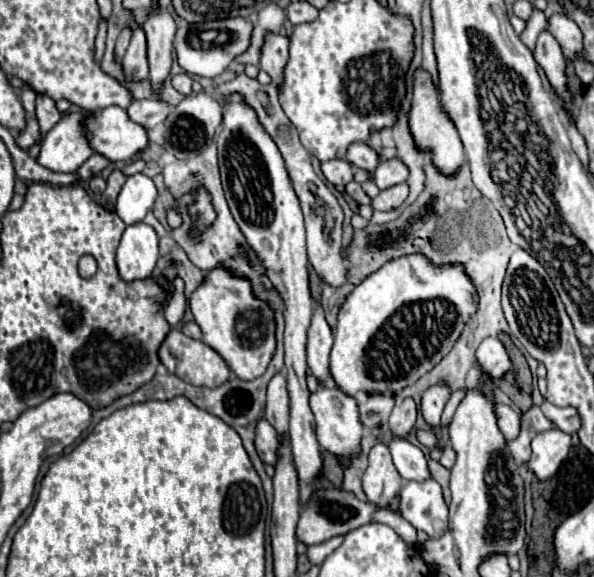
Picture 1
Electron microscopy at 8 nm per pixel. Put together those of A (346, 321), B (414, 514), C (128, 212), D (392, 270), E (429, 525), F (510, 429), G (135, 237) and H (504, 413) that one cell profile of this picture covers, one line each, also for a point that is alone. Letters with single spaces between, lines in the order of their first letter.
A D
B E
C
F H
G

